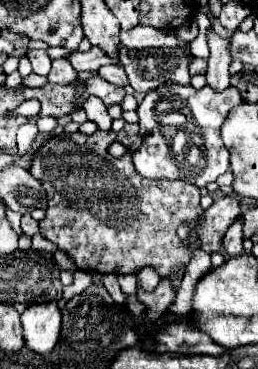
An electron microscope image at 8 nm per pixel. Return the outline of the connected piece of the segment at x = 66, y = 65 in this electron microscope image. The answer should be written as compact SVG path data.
M66 57L52 61L52 69L48 73L50 83L68 85L68 83L74 83L76 79L78 79L78 75L76 75L76 71L72 69L72 65L70 65L70 61Z

